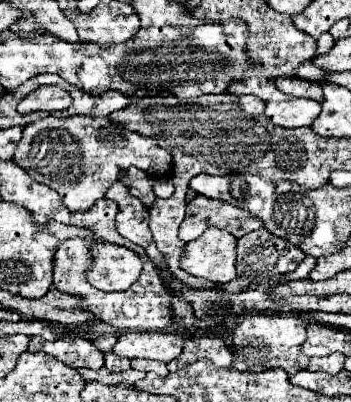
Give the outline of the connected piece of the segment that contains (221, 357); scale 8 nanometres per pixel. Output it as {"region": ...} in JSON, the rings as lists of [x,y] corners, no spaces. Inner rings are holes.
{"region":[[[192,337],[186,341],[182,355],[168,362],[167,368],[169,372],[176,372],[200,359],[210,359],[216,367],[230,367],[232,353],[218,337]]]}

